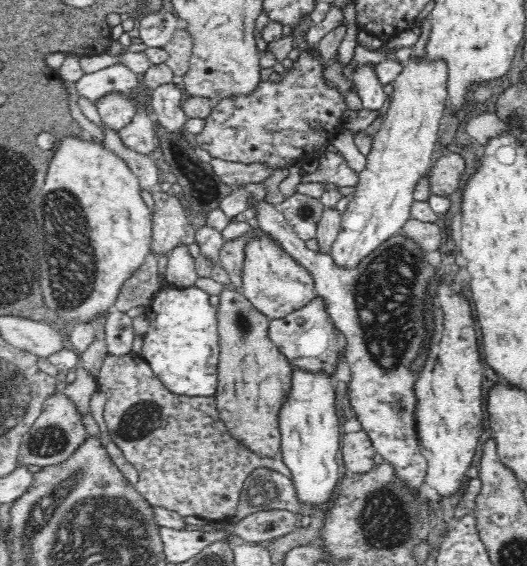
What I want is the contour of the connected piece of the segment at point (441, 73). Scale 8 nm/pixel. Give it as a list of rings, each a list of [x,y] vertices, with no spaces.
[[[410,58],[392,82],[394,90],[381,128],[372,137],[372,149],[365,168],[359,173],[353,197],[342,212],[341,228],[332,244],[331,257],[340,268],[355,268],[357,263],[391,238],[408,221],[417,183],[433,164],[439,122],[447,101],[447,65],[443,61]]]

